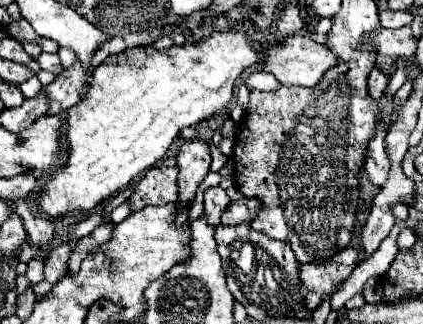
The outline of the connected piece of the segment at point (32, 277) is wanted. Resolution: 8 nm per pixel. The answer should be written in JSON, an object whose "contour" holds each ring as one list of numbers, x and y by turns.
{"contour":[[29,261,25,275,33,285,39,283,43,279,43,261]]}

